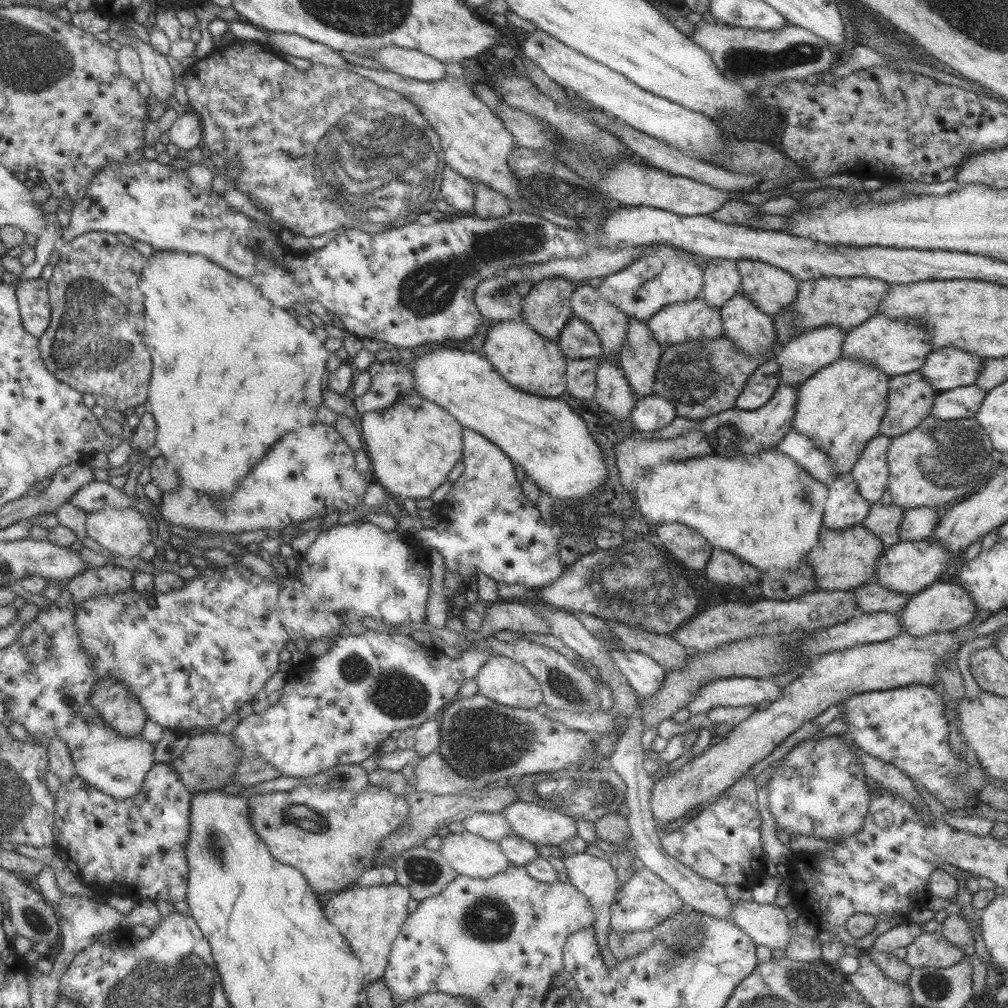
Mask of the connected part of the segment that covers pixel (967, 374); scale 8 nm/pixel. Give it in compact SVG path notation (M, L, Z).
M946 347L932 350L920 371L936 391L950 391L976 384L982 361L960 348Z

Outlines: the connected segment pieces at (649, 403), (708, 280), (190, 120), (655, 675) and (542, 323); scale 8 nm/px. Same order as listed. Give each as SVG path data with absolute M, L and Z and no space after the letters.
M653 393L651 396L640 397L631 412L633 429L640 433L654 433L668 427L677 418L676 408Z
M711 259L704 268L704 288L698 298L710 308L721 309L742 288L737 261Z
M188 108L173 122L169 130L170 143L178 146L179 150L192 150L201 146L203 130L200 116Z
M612 648L610 658L639 697L650 697L667 678L668 671L644 653Z
M560 276L542 278L522 299L522 319L540 336L558 340L568 320L574 316L572 295L578 284Z

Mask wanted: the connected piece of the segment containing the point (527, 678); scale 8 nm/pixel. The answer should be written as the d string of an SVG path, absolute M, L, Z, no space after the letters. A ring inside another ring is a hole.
M496 654L484 664L476 678L482 695L514 708L533 709L543 704L540 682L522 664Z

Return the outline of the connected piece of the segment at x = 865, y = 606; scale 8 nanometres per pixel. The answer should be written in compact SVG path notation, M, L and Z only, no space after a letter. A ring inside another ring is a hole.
M869 582L863 586L852 589L856 603L858 603L858 610L860 613L872 612L891 612L898 613L904 606L906 606L909 597L908 593L898 593L880 587L876 582Z

